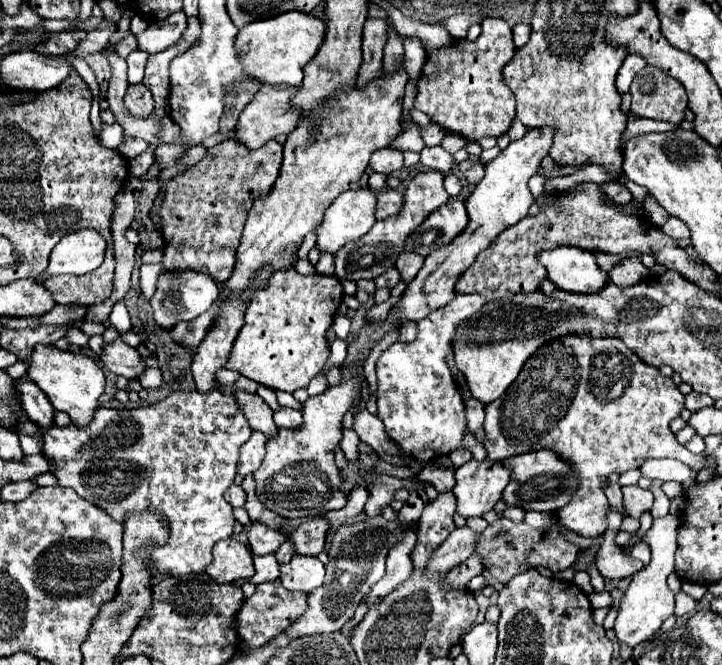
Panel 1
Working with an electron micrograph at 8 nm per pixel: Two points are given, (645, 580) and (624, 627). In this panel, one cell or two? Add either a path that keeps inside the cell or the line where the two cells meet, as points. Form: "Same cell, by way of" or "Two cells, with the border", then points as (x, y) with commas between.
Same cell, by way of (638, 605)

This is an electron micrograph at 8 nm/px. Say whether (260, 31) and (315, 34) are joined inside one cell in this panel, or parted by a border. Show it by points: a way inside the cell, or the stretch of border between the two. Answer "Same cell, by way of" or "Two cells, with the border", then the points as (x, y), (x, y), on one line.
Same cell, by way of (309, 26)

